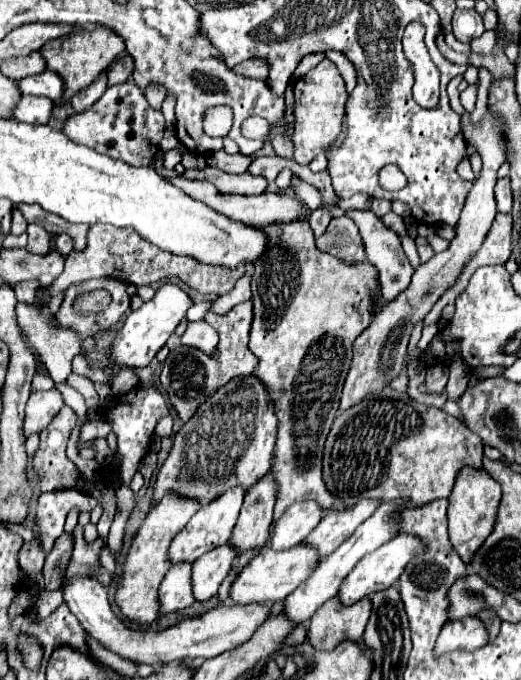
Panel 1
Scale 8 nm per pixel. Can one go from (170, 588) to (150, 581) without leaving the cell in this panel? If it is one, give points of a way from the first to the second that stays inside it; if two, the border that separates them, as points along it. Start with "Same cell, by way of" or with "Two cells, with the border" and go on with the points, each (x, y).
Two cells, with the border (159, 615), (160, 601), (157, 599), (157, 595), (159, 595), (160, 584), (162, 583), (164, 576), (168, 573), (168, 570), (171, 568), (171, 565)

